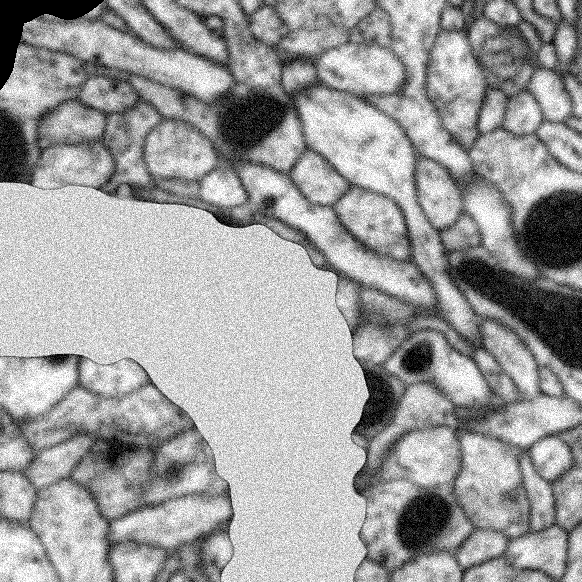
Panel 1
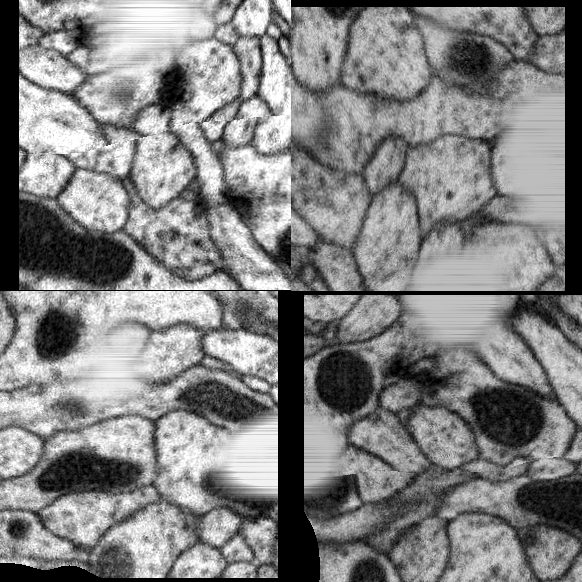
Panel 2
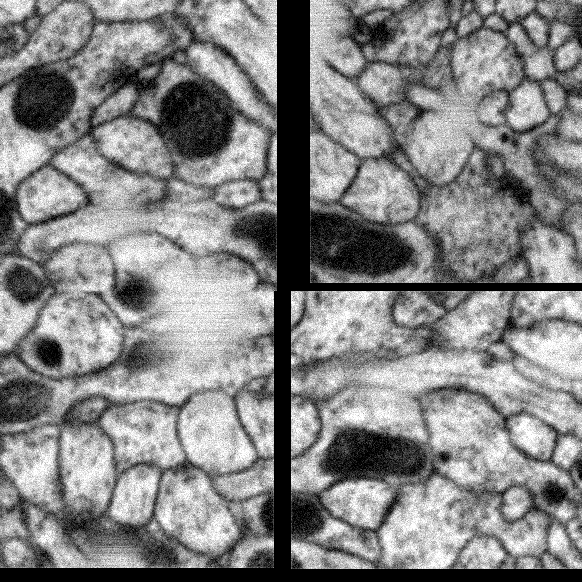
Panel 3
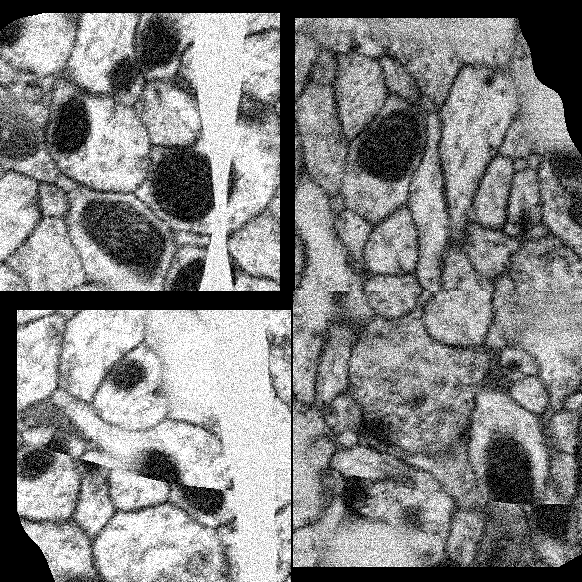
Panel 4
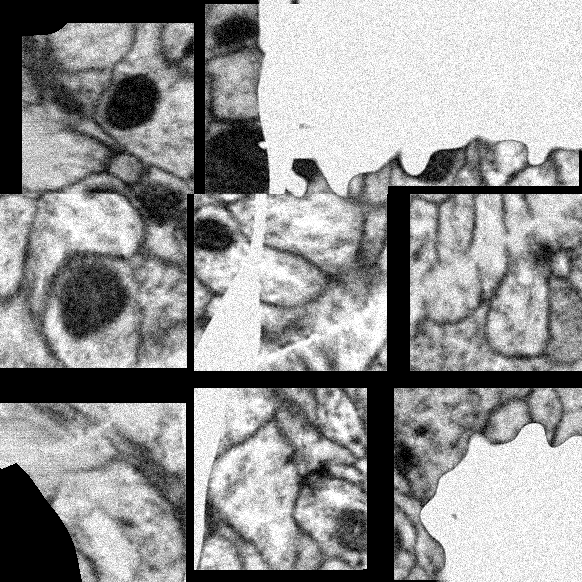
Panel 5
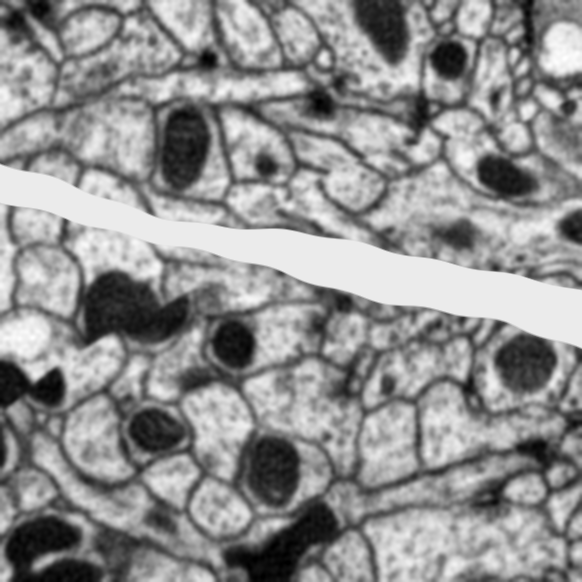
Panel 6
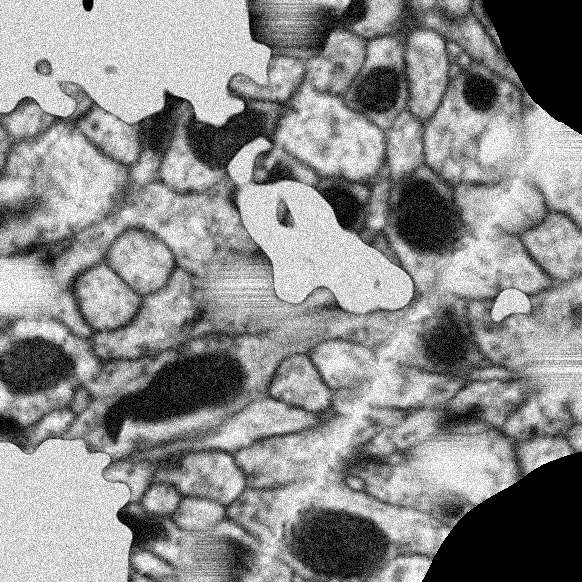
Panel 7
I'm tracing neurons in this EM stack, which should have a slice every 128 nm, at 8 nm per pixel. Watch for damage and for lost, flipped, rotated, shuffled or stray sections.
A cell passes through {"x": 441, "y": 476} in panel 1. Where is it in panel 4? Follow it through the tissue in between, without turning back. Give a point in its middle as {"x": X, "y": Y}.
{"x": 179, "y": 468}

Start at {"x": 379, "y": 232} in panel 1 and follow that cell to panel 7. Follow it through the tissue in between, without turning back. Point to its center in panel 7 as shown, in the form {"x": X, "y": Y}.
{"x": 296, "y": 381}

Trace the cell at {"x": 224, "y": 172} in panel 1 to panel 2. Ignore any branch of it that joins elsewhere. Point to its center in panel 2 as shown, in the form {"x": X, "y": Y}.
{"x": 547, "y": 468}

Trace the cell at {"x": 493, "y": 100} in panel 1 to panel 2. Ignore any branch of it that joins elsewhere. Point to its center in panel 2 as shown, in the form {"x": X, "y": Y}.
{"x": 242, "y": 128}

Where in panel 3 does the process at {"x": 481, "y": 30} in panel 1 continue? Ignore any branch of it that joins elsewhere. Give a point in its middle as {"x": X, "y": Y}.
{"x": 538, "y": 65}

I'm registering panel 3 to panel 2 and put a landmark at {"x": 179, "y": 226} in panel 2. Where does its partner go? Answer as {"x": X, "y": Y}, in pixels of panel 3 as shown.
{"x": 474, "y": 206}

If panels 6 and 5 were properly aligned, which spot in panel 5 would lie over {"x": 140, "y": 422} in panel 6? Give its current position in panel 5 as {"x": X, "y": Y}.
{"x": 112, "y": 187}

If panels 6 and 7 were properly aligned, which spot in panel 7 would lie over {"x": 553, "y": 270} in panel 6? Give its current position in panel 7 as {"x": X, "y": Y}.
{"x": 44, "y": 426}

